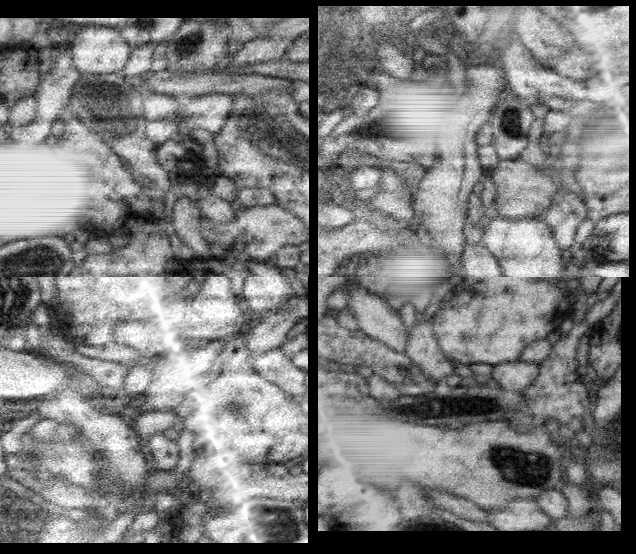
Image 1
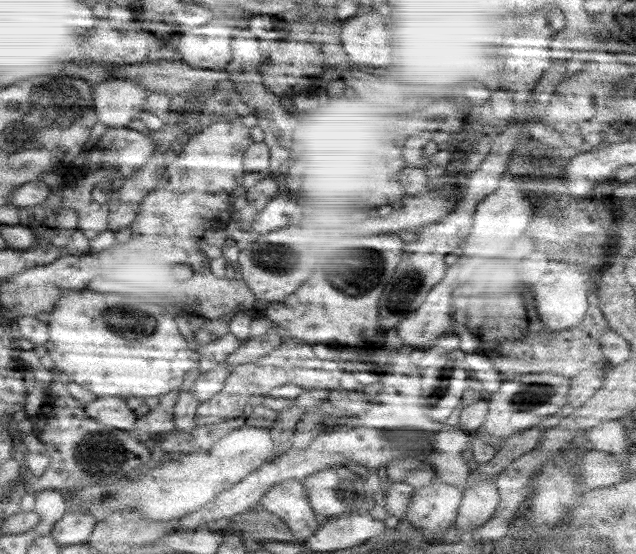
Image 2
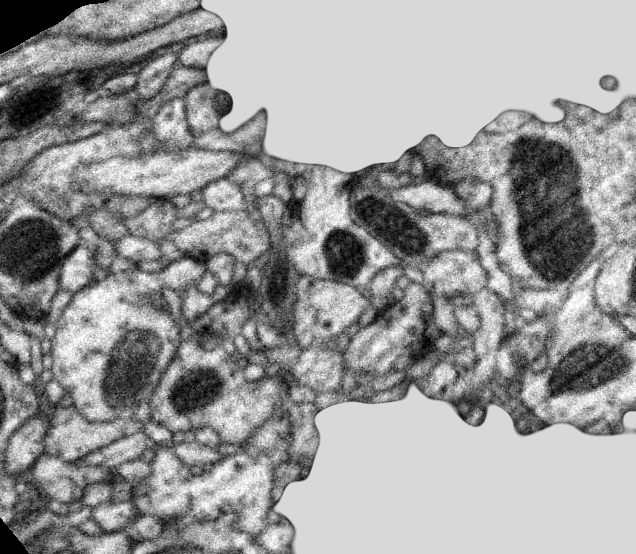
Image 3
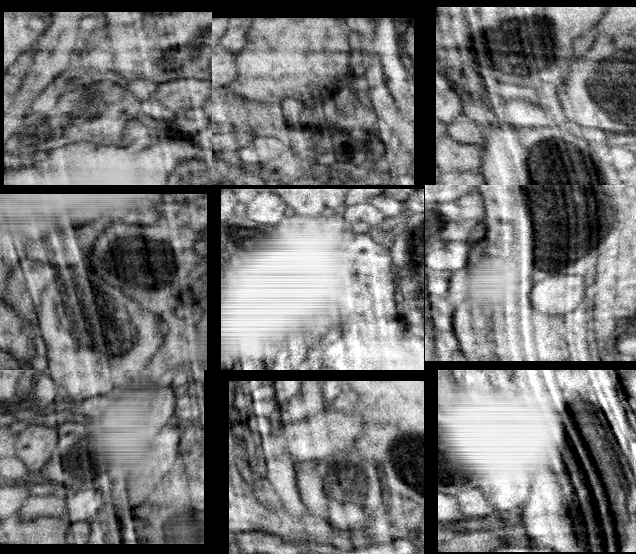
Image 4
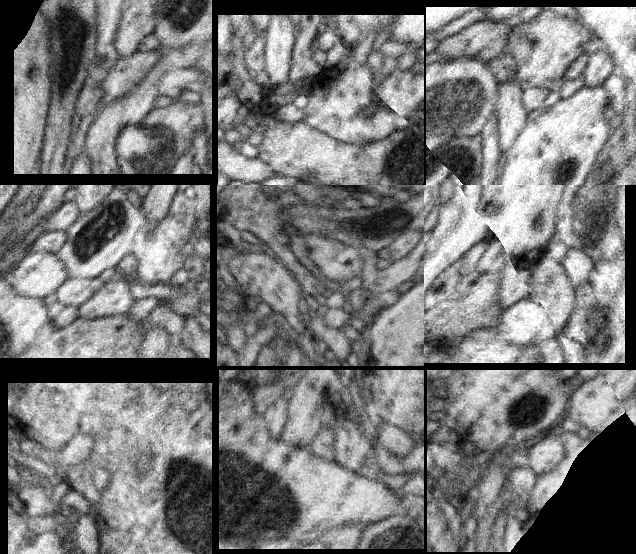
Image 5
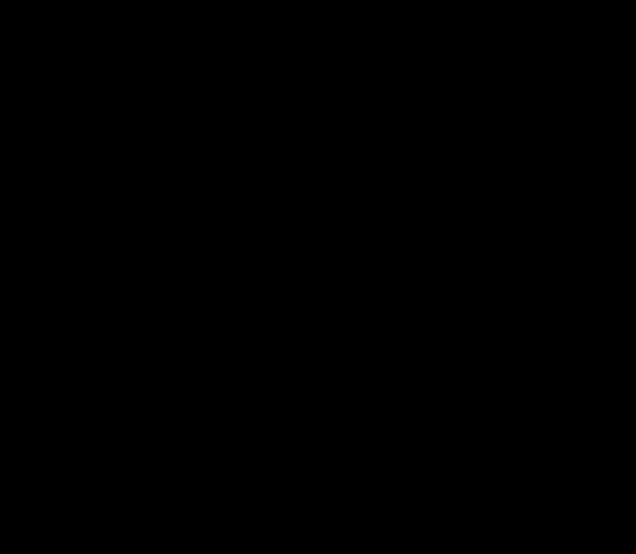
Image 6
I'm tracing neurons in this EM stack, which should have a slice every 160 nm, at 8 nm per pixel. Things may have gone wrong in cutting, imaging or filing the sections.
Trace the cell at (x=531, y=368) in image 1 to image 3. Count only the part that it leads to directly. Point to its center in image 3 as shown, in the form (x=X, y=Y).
(x=74, y=275)

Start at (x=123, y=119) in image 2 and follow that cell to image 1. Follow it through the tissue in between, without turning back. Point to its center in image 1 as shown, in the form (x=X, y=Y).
(x=212, y=113)

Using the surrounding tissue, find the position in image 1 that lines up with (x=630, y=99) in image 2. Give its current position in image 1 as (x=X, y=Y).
(x=0, y=375)

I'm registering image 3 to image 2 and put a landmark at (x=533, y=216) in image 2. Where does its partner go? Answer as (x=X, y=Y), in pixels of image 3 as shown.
(x=523, y=205)

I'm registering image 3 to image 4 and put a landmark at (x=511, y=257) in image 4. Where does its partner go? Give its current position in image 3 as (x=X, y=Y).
(x=475, y=171)

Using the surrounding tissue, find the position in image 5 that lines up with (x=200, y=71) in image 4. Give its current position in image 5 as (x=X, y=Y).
(x=573, y=316)

